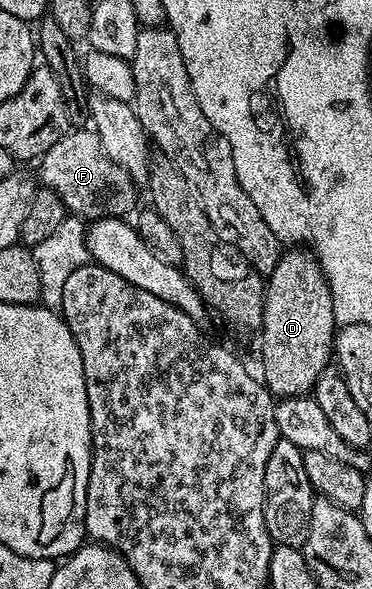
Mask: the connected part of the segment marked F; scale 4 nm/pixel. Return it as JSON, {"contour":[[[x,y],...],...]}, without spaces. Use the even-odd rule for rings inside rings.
{"contour":[[[76,129],[66,131],[63,137],[59,137],[59,141],[55,141],[55,145],[51,145],[47,154],[41,156],[40,182],[46,188],[53,190],[65,203],[66,212],[74,216],[128,216],[128,211],[132,212],[138,206],[138,184],[134,183],[127,169],[123,169],[115,161],[111,161],[111,157],[105,155],[105,150],[101,148],[101,138],[97,136],[96,131],[77,130],[81,131]]]}

